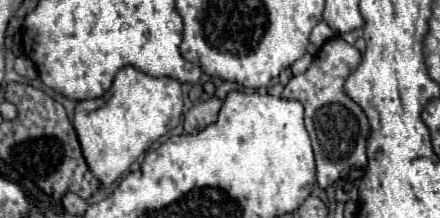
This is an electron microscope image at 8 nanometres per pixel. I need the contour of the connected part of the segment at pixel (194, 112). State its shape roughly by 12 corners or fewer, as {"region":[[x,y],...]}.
{"region":[[212,97],[184,113],[184,131],[198,133],[216,121],[222,99]]}

